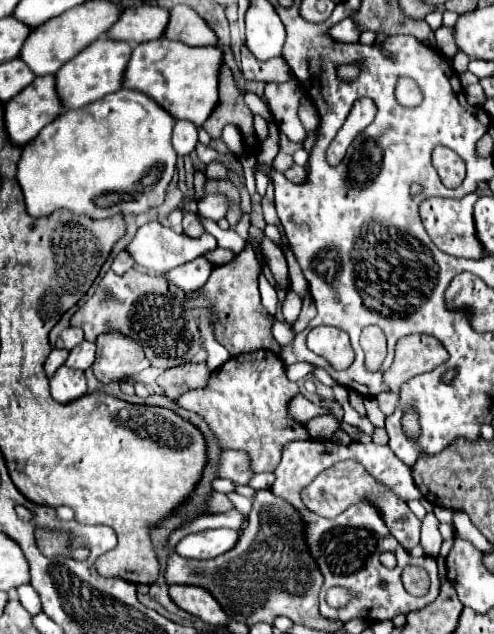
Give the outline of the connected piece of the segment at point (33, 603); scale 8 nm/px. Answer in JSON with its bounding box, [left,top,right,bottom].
[17,586,41,614]

